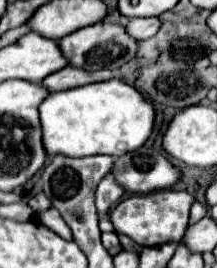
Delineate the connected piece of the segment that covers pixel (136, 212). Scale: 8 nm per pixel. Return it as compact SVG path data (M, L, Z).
M176 189L152 191L146 195L130 195L128 199L120 201L114 211L110 211L108 219L114 225L116 233L130 237L134 243L142 247L156 247L166 241L178 241L182 233L186 233L192 201L194 197L190 193Z

